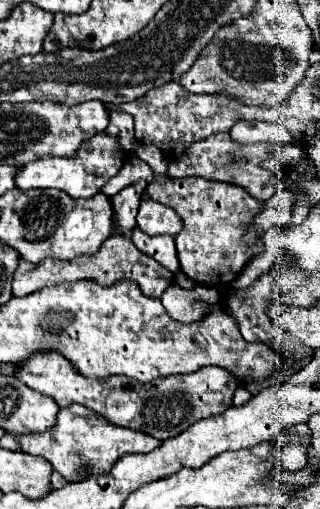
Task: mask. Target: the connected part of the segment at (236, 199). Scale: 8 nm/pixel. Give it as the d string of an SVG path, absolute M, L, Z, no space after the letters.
M140 144L136 156L144 160L154 172L154 180L146 188L146 192L150 192L150 198L160 204L172 206L184 220L184 230L176 236L176 252L180 268L188 278L202 286L224 288L242 272L248 262L252 262L254 256L264 252L262 240L254 246L246 246L242 242L244 230L248 230L248 224L254 220L256 212L260 212L264 202L258 202L238 186L230 186L224 182L208 182L204 178L168 178L169 159L156 146Z

